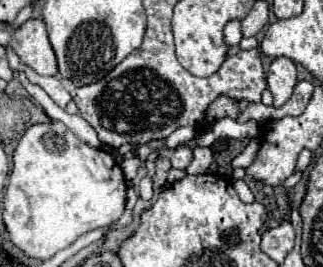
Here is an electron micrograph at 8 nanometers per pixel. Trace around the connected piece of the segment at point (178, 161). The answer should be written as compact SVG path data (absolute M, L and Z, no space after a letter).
M182 145L182 147L174 149L172 155L170 155L170 161L172 161L174 169L186 169L192 161L192 149L188 145Z

